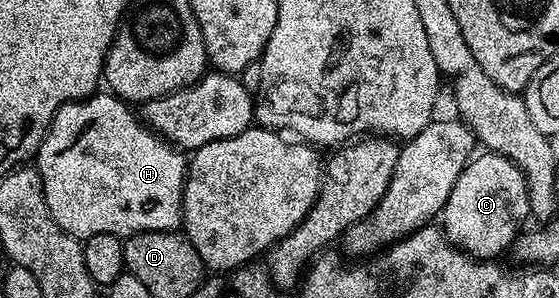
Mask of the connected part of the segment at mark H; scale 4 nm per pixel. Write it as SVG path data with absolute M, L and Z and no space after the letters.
M97 92L90 95L89 98L82 98L78 102L66 102L60 106L56 115L52 117L52 122L48 126L42 144L36 149L34 165L36 171L40 173L46 208L50 212L50 216L54 216L58 228L62 228L77 240L98 236L99 234L127 236L141 234L142 232L154 232L155 230L175 231L181 225L184 216L184 178L188 175L188 163L185 155L171 142L164 141L155 130L149 130L138 117L137 111L124 99L117 98L111 92Z

